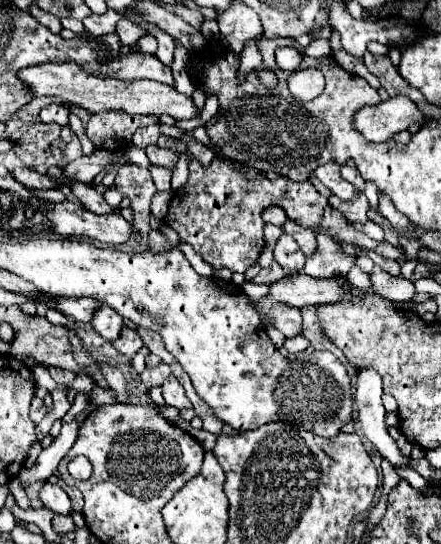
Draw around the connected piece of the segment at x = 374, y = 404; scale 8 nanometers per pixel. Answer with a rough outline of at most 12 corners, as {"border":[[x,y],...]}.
{"border":[[357,369],[361,433],[393,465],[409,465],[387,433],[381,375]]}

